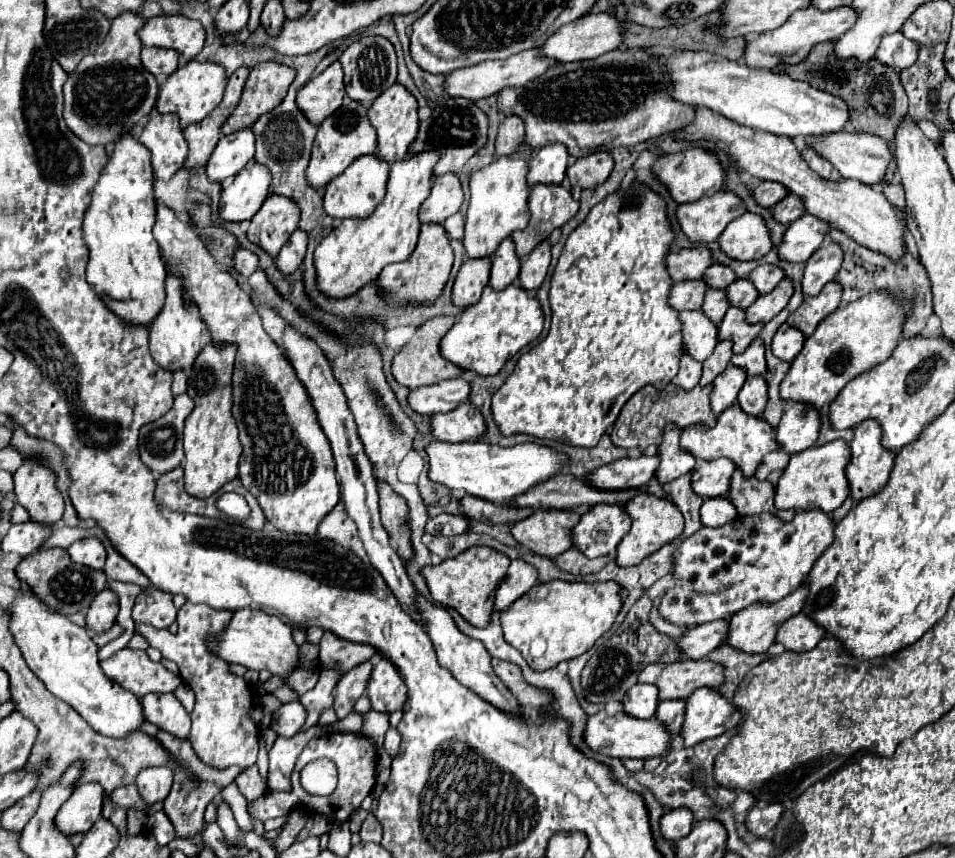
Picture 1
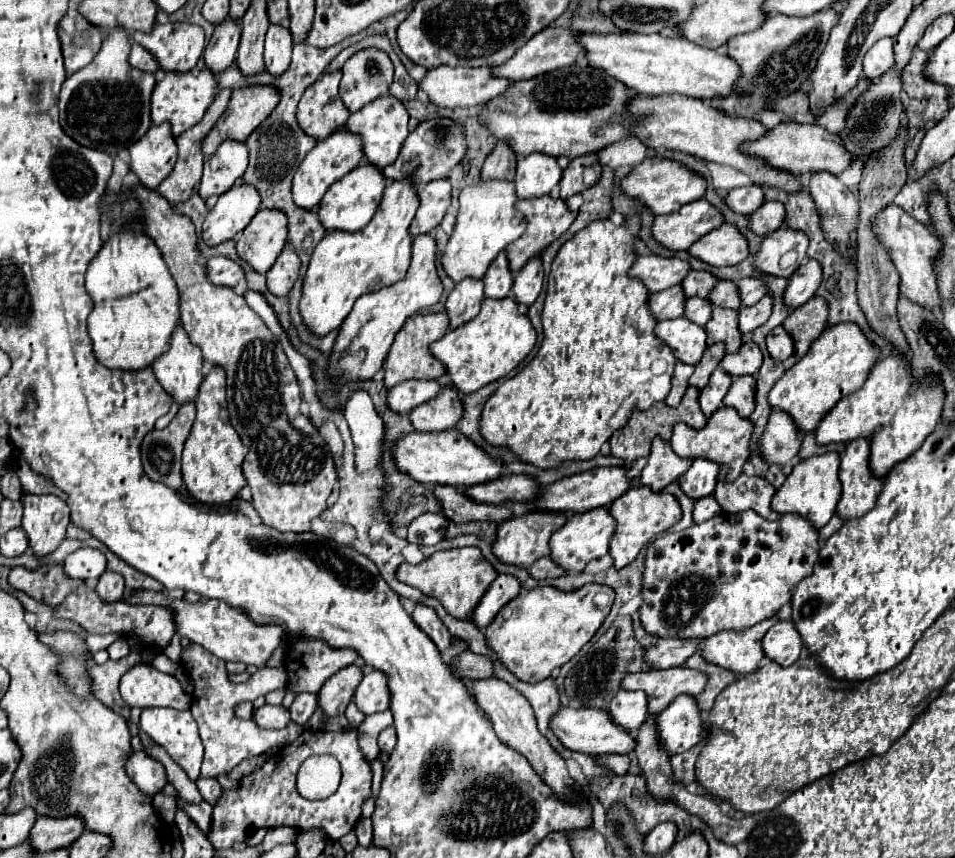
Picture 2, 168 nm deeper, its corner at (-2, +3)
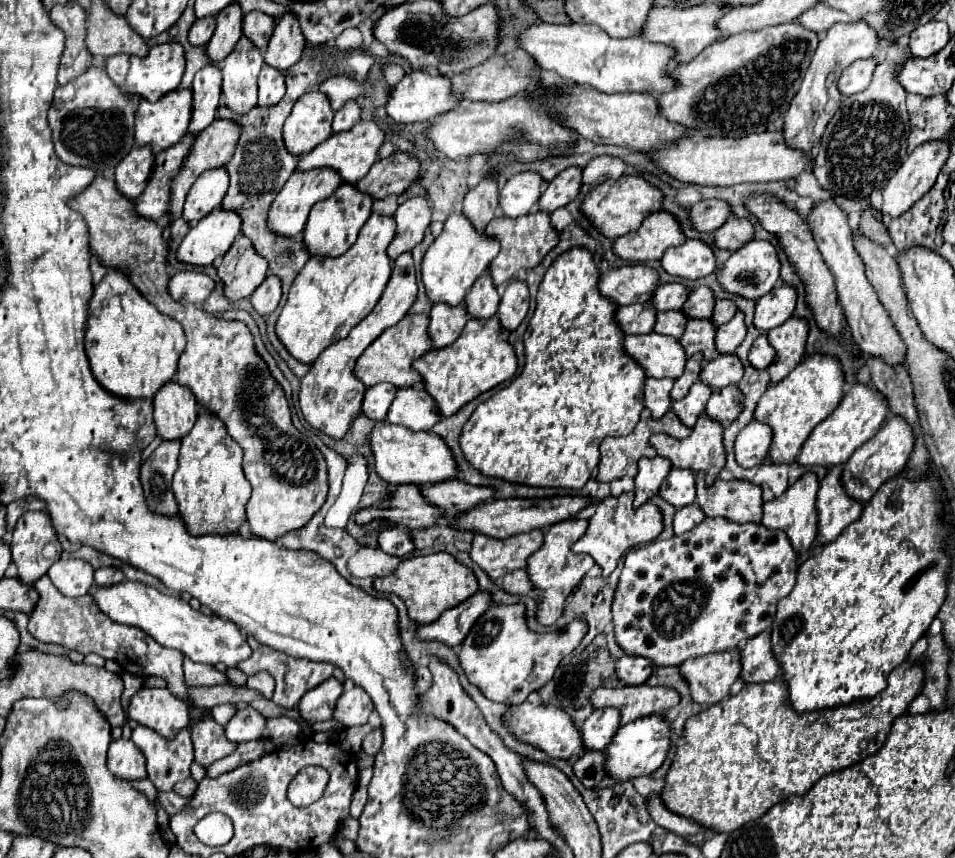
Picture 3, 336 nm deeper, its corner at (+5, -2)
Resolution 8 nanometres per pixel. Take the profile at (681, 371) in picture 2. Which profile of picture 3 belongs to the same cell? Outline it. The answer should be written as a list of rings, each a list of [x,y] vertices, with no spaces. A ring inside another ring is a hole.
[[[649,378],[643,384],[643,404],[645,404],[645,408],[651,410],[651,416],[655,420],[659,420],[669,410],[669,404],[671,404],[669,390],[671,390],[673,382],[675,380],[671,380],[671,378],[663,378],[663,380]]]

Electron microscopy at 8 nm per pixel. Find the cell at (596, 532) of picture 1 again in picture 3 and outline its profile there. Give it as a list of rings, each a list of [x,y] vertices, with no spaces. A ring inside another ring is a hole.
[[[565,520],[559,524],[553,524],[549,532],[545,534],[543,546],[527,560],[527,574],[535,590],[541,590],[541,598],[537,602],[537,620],[543,626],[551,626],[559,620],[559,616],[565,610],[565,602],[571,596],[573,588],[581,582],[581,578],[595,566],[591,556],[575,554],[571,552],[571,546],[585,534],[587,520]]]

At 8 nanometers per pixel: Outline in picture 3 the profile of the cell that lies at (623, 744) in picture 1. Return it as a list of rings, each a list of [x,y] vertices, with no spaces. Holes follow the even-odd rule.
[[[529,702],[511,706],[505,714],[503,714],[503,724],[509,728],[509,732],[513,732],[513,736],[521,742],[527,742],[539,750],[543,750],[547,756],[551,758],[571,758],[571,756],[581,756],[585,752],[579,730],[575,728],[575,724],[571,722],[571,718],[567,716],[567,712],[563,712],[561,708],[555,706],[533,706]]]

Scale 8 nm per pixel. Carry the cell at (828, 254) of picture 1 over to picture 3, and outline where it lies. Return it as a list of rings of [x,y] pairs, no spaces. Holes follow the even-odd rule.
[[[777,284],[767,296],[759,298],[755,304],[753,326],[761,332],[769,332],[771,328],[781,326],[791,318],[797,302],[797,292],[787,284]]]

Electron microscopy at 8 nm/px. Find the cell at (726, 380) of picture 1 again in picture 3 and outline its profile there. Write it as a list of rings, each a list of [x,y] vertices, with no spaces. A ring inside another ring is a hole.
[[[695,382],[691,388],[689,388],[689,394],[679,400],[679,402],[673,402],[671,404],[671,410],[679,416],[679,420],[687,426],[687,428],[693,428],[693,424],[697,422],[697,418],[701,416],[701,412],[705,410],[705,404],[711,396],[711,388],[707,384],[701,384],[701,382]]]

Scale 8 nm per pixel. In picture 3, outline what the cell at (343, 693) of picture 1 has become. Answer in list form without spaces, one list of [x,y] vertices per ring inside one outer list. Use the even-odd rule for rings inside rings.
[[[335,678],[325,680],[323,684],[315,686],[313,690],[309,690],[309,692],[301,698],[301,702],[297,704],[299,716],[301,716],[305,722],[309,722],[309,724],[331,720],[331,718],[333,718],[335,704],[337,704],[337,698],[341,696],[341,692],[343,692],[341,682],[337,682]]]

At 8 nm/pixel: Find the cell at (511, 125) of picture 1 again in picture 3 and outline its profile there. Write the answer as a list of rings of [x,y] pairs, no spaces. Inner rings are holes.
[[[483,178],[473,190],[467,192],[463,200],[463,214],[475,224],[477,232],[485,232],[485,226],[495,218],[495,210],[499,204],[497,182]]]

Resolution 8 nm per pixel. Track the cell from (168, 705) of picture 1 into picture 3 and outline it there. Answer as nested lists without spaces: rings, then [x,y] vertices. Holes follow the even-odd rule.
[[[137,726],[131,740],[145,754],[147,778],[157,790],[171,790],[175,782],[191,776],[189,766],[193,762],[193,744],[189,730],[181,730],[171,742],[167,742],[155,730]]]

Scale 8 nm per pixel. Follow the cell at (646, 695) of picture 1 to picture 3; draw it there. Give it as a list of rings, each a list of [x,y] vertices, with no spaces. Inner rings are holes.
[[[601,708],[595,710],[581,726],[581,740],[585,750],[605,750],[619,728],[619,710]]]

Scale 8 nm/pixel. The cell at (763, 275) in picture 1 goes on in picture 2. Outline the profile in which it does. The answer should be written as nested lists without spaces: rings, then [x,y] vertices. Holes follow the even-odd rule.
[[[744,277],[736,281],[736,285],[742,297],[742,305],[754,305],[768,293],[768,285],[762,277]]]

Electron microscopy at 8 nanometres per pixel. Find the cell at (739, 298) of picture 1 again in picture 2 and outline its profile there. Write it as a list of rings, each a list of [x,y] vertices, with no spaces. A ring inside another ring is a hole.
[[[722,279],[720,283],[716,283],[716,287],[708,295],[708,299],[716,307],[728,305],[730,309],[736,309],[736,311],[742,307],[742,299],[738,299],[738,287],[734,281],[728,281],[728,279]]]

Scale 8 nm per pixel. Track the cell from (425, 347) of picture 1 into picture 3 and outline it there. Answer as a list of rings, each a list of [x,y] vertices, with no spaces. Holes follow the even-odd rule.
[[[413,314],[413,316],[403,316],[393,328],[387,328],[357,360],[357,368],[355,368],[355,376],[369,388],[375,386],[379,382],[389,382],[395,384],[397,388],[403,386],[413,386],[417,382],[421,382],[419,372],[415,372],[411,368],[411,362],[419,356],[423,356],[425,352],[431,350],[431,340],[427,334],[427,326],[429,326],[429,316],[425,314]]]

